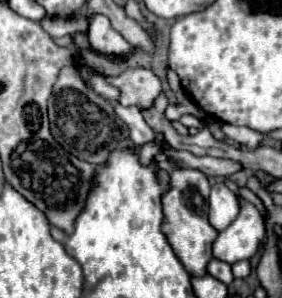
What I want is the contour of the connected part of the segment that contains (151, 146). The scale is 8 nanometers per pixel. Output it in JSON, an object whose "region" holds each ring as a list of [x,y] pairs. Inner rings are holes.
{"region":[[[157,134],[155,139],[142,146],[139,146],[139,160],[142,165],[146,166],[161,150],[160,142],[162,141],[162,134]]]}

